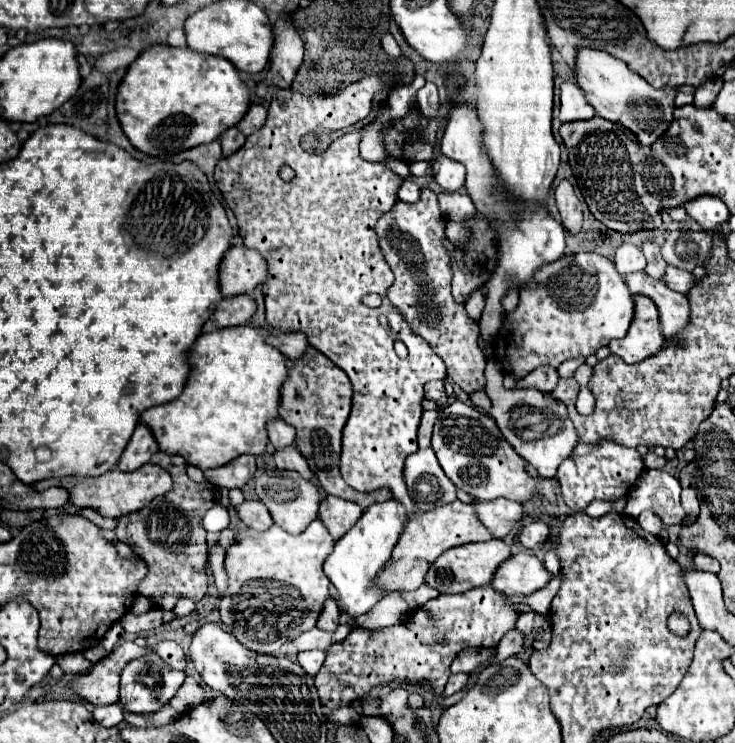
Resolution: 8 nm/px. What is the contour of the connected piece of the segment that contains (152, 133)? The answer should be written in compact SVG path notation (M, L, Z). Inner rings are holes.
M151 45L127 69L117 91L117 117L119 123L139 151L155 157L171 157L189 147L211 143L223 131L237 125L249 111L249 87L241 81L239 69L225 57L197 53L189 47Z

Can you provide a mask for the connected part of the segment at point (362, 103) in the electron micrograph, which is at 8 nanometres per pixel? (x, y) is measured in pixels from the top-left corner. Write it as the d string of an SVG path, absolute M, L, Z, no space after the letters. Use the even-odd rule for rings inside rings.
M370 75L363 77L359 81L355 81L355 83L351 83L351 85L348 85L347 87L343 87L343 91L339 91L339 93L335 93L335 95L329 95L329 97L327 97L327 95L323 95L323 97L321 97L321 95L305 97L305 95L301 95L301 93L293 93L291 89L279 89L279 91L275 93L275 97L273 97L271 105L269 105L269 115L267 115L265 125L263 125L257 133L249 135L247 141L245 141L245 145L243 145L237 153L233 153L231 157L223 157L223 159L217 163L217 167L215 167L215 183L217 183L219 191L223 193L225 203L227 203L227 205L235 211L235 215L237 215L237 221L239 221L239 235L243 237L245 247L257 249L257 251L265 257L265 261L267 261L267 265L269 265L269 275L267 275L267 279L263 281L263 295L265 295L265 307L267 307L267 323L269 323L269 327L279 329L279 331L285 331L285 333L295 333L295 331L305 333L307 339L309 339L309 343L311 343L317 351L321 351L323 355L327 355L327 357L329 357L337 367L341 367L341 369L349 375L349 379L351 379L351 385L353 385L353 409L351 409L349 421L347 421L347 425L345 425L345 429L343 429L343 453L341 453L341 461L339 461L343 479L345 479L353 489L357 489L357 491L361 491L361 493L371 493L371 491L377 491L377 489L383 489L383 487L391 489L393 499L399 501L399 503L409 511L407 517L411 519L413 513L415 513L415 503L413 503L413 499L409 497L409 491L407 491L407 485L405 485L403 465L405 465L407 455L411 455L411 453L415 453L415 451L419 449L419 447L417 447L417 427L419 427L419 419L421 419L421 413L423 413L423 405L421 405L423 399L425 399L425 397L423 397L423 385L425 385L427 381L431 381L431 379L445 379L447 371L445 371L443 359L437 357L435 351L433 351L419 335L415 335L413 331L409 331L409 325L405 323L405 319L401 319L399 311L385 299L385 291L387 291L387 287L393 283L393 271L391 271L391 267L387 265L387 261L385 261L385 257L383 257L383 251L381 251L381 247L379 247L379 239L377 239L377 233L375 233L375 225L377 225L379 217L381 217L383 213L387 213L387 211L397 203L397 189L401 187L403 179L401 179L397 173L393 173L385 161L365 161L365 159L359 155L359 141L361 141L361 137L363 137L363 131L361 131L361 129L349 131L349 133L341 135L339 139L331 141L329 147L327 147L325 151L321 151L321 153L307 153L305 149L301 149L301 137L303 137L303 135L307 135L307 133L325 133L325 131L345 129L345 127L349 127L349 125L361 121L365 115L369 115L373 95L375 95L376 92L381 91L384 87L387 87L387 83L389 83L389 75ZM281 165L293 167L293 171L295 171L295 179L293 179L293 181L287 183L287 181L283 181L283 179L279 177L279 167L281 167ZM369 293L377 293L377 295L383 297L381 307L371 309L371 307L363 305L361 299L363 299L365 295L369 295ZM395 339L401 339L401 341L407 345L407 349L409 349L409 357L407 357L407 359L399 359L399 357L397 357L397 353L395 353L395 349L393 349L393 341L395 341Z

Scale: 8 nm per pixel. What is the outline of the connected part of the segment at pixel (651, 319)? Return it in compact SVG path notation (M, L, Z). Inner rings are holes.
M635 295L635 317L623 339L613 339L609 343L611 353L619 355L625 363L639 363L647 357L657 355L665 345L661 331L659 311L653 299L645 295Z

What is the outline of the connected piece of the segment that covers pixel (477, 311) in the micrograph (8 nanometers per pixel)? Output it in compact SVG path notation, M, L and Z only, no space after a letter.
M475 289L475 291L469 295L469 299L465 301L465 309L467 309L469 317L477 321L479 315L481 315L481 311L483 311L483 307L485 307L485 295L483 295L481 289Z

